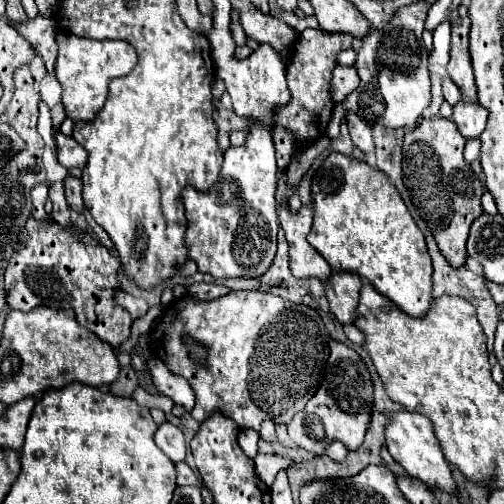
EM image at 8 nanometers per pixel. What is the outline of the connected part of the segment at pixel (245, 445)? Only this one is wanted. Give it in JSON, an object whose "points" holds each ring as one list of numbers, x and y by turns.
{"points":[[240,430,238,444,248,454,248,458,254,458,258,454,256,442,258,442,258,432,254,432,254,430]]}

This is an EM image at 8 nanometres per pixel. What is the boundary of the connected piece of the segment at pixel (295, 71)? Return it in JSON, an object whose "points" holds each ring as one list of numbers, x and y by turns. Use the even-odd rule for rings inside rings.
{"points":[[306,28,300,34,300,40,296,42,296,46,292,48,292,58,290,64,286,66,288,74,288,88,292,92,292,100,288,106,278,108,278,116,276,116,276,126,284,126,288,128,296,140,298,146,294,150,300,152,300,144,308,144,312,142,316,136,324,136,326,128,328,128,328,120,332,114,332,98,330,98,330,80,332,80,332,68,336,66,336,54,340,50,348,50,352,48,352,40,350,34,330,34,324,30,314,30,314,28]]}

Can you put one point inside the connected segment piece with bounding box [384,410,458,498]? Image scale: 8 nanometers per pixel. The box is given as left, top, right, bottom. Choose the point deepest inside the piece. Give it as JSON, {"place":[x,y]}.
{"place":[409,438]}

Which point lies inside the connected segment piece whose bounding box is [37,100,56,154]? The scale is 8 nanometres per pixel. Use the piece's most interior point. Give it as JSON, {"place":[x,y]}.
{"place":[44,125]}

